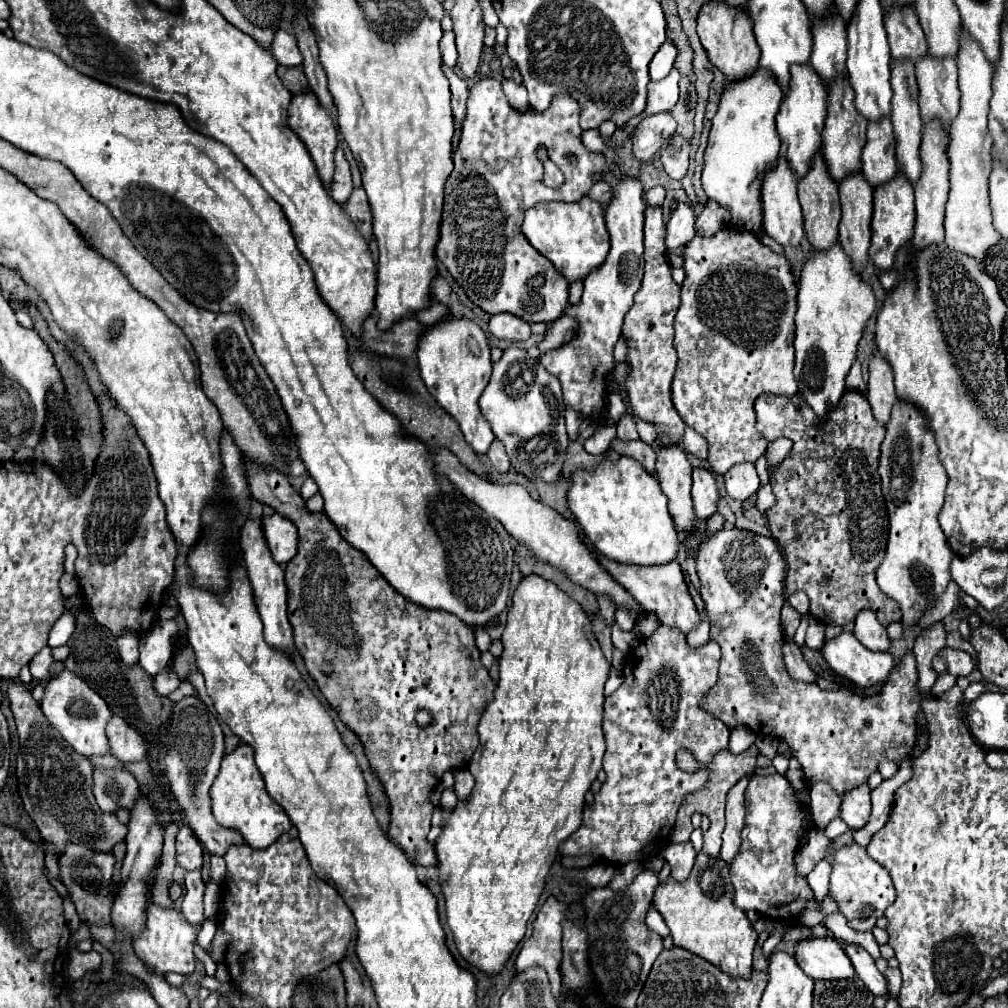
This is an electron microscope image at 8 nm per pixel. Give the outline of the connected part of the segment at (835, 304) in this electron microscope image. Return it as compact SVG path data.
M840 244L828 252L812 252L798 282L794 378L798 382L798 394L820 420L818 430L824 428L828 414L838 406L838 400L846 392L846 376L856 360L856 348L866 320L876 310L874 302L872 288L854 274Z

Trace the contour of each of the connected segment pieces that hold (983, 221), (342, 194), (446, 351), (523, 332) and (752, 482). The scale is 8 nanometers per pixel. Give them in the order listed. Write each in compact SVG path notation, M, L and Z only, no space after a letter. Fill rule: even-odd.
M964 30L962 36L962 50L958 54L958 82L960 82L960 112L956 116L956 120L952 122L950 128L950 150L948 150L948 158L950 158L950 196L946 202L946 246L954 252L962 252L974 260L978 260L978 266L982 266L982 270L986 270L986 256L990 252L992 246L996 246L1000 242L998 232L992 228L992 216L990 216L990 206L988 206L988 176L992 172L992 138L988 136L988 102L992 98L992 66L986 64L986 56L982 52L982 48L978 46L976 40L972 40L972 36L968 36L968 32Z
M336 148L334 164L336 164L336 170L334 170L334 180L332 180L332 186L330 186L330 194L338 204L344 204L348 200L348 196L352 194L352 178L350 178L350 164L344 158L342 148Z
M454 316L432 326L420 338L418 366L420 366L420 374L422 374L422 380L428 388L428 392L460 424L460 430L462 430L466 442L470 442L470 448L478 456L486 456L486 452L490 450L490 444L494 440L494 434L492 434L488 422L480 414L478 398L490 380L492 362L490 362L488 342L486 342L486 336L480 330L480 326L474 324L472 320L460 320Z
M494 314L488 324L490 324L490 332L496 338L504 338L504 340L512 340L512 342L528 340L532 334L530 324L514 314Z
M742 462L742 464L732 466L724 474L724 482L726 482L728 496L734 500L746 500L760 486L760 480L758 480L758 474L752 462Z

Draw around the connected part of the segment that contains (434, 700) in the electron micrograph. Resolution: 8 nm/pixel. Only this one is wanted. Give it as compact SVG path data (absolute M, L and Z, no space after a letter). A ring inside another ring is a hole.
M244 458L244 466L250 476L252 498L272 506L298 528L298 552L286 566L288 618L294 628L296 648L304 658L308 674L316 680L320 692L330 702L330 708L338 712L340 720L352 732L356 732L364 744L366 758L382 782L390 802L388 836L416 864L436 868L436 848L426 838L434 810L430 792L442 782L446 770L458 770L470 764L470 758L480 744L476 732L478 722L496 690L488 670L480 664L474 628L466 626L450 612L426 610L400 596L400 592L396 592L384 580L384 576L380 576L380 572L364 558L364 554L338 534L338 528L324 512L308 510L306 500L290 486L284 474L274 468L256 466L248 458ZM326 664L332 664L332 674L322 672ZM416 710L430 712L432 722L426 728L418 726Z

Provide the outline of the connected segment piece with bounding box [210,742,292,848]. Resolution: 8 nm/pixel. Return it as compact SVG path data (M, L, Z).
M244 742L238 744L234 752L224 756L222 768L210 788L210 798L212 814L218 820L218 824L226 828L236 828L244 836L244 840L254 848L270 846L292 826L286 812L268 796L264 780L254 764L254 750Z

